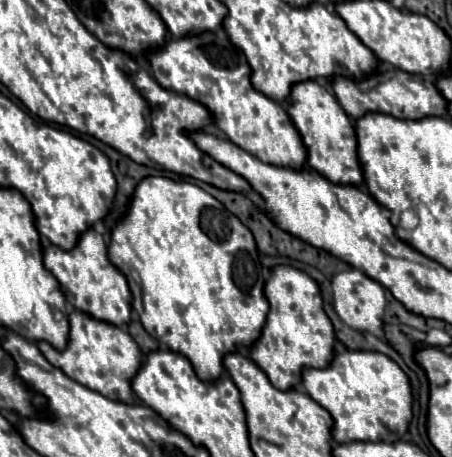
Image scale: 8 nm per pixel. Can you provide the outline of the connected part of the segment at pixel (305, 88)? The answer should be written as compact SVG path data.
M317 80L293 84L291 94L287 96L287 114L297 128L303 146L307 148L307 164L313 170L337 184L363 184L363 170L357 160L357 138L353 124L325 84L317 84Z

